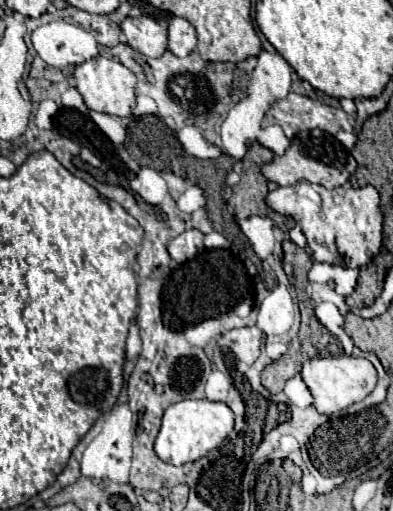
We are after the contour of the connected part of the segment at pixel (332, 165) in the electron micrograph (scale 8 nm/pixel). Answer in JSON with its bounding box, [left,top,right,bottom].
[262,130,356,190]

